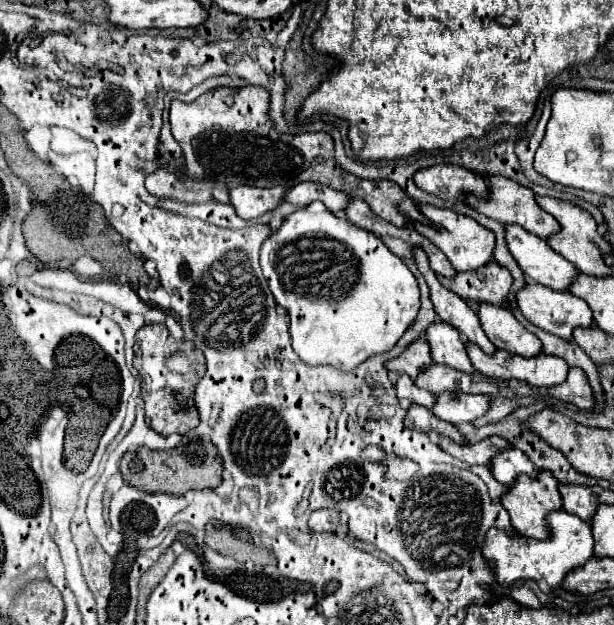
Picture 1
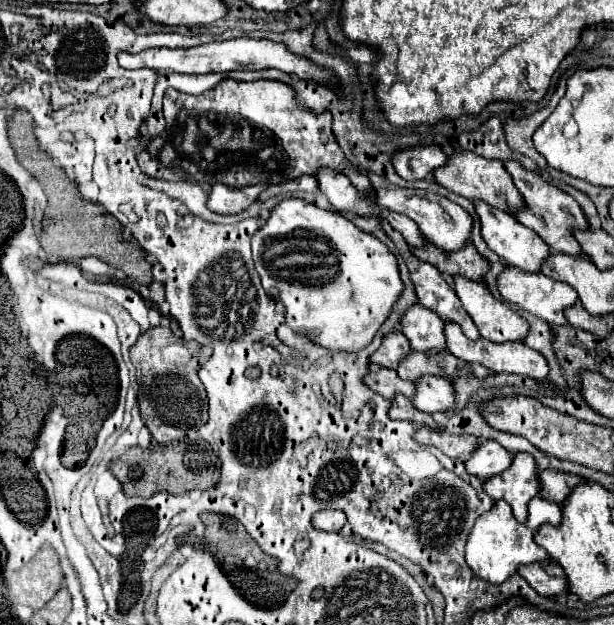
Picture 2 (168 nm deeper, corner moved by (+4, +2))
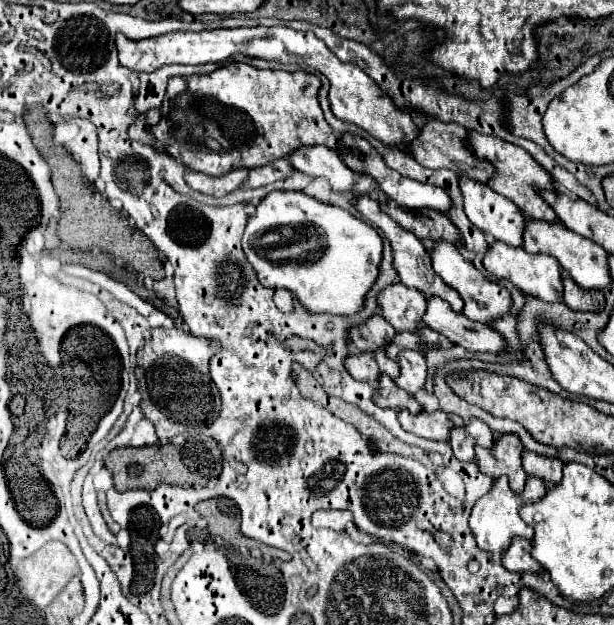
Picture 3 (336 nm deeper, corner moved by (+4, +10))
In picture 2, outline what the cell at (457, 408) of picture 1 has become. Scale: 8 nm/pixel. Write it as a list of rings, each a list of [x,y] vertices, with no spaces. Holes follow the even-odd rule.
[[[419,377],[411,401],[419,411],[425,413],[447,411],[455,405],[451,381],[445,377]]]

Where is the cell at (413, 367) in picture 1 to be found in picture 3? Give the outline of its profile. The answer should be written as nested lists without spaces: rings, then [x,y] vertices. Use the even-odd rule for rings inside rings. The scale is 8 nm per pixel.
[[[381,315],[371,317],[357,329],[351,329],[351,341],[359,351],[375,351],[387,347],[395,337],[395,329]]]

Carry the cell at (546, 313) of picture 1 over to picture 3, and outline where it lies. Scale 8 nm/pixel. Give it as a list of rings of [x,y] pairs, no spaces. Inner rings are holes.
[[[495,241],[491,245],[491,249],[487,251],[487,257],[483,259],[483,267],[499,277],[505,279],[509,283],[513,283],[521,293],[537,297],[541,301],[547,303],[557,303],[563,301],[563,275],[561,275],[561,265],[555,261],[555,257],[547,257],[547,255],[531,255],[525,249],[511,249],[509,245],[503,245],[499,241]]]

